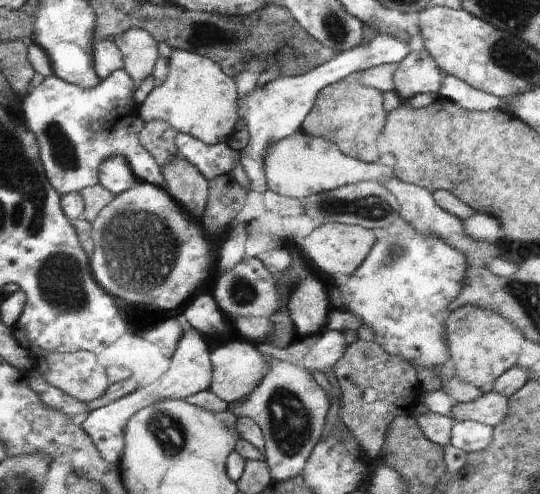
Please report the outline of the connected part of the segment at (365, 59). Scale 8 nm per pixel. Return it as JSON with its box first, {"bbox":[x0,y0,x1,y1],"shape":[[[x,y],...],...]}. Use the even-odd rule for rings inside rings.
{"bbox":[237,35,409,194],"shape":[[[373,35],[357,47],[340,52],[339,55],[324,64],[313,68],[301,75],[282,73],[268,83],[255,88],[244,96],[237,98],[238,115],[243,115],[250,139],[248,145],[239,151],[240,164],[245,170],[252,188],[260,194],[268,187],[264,170],[264,155],[268,147],[277,140],[286,138],[301,129],[303,120],[311,111],[317,94],[326,85],[337,83],[351,73],[357,73],[367,68],[374,68],[381,64],[398,64],[409,53],[409,45],[401,43],[394,37]]]}

